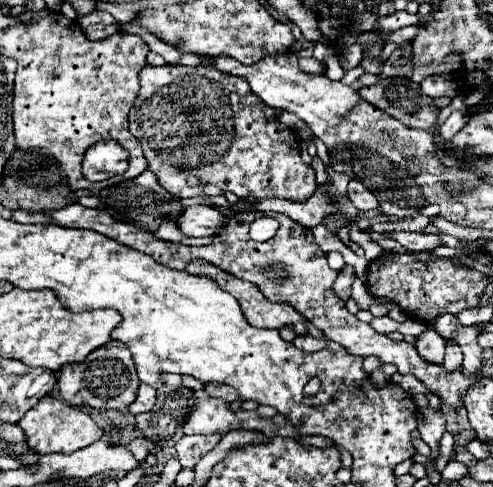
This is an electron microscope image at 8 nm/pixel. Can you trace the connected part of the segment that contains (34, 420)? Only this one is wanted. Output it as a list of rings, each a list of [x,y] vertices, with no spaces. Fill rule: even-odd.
[[[45,396],[17,424],[23,428],[29,446],[39,454],[51,454],[51,452],[71,454],[79,448],[85,448],[85,446],[97,442],[103,436],[103,430],[97,426],[97,422],[89,414],[85,414],[79,408],[73,408],[69,404],[63,404],[63,400],[57,400],[53,396]]]

